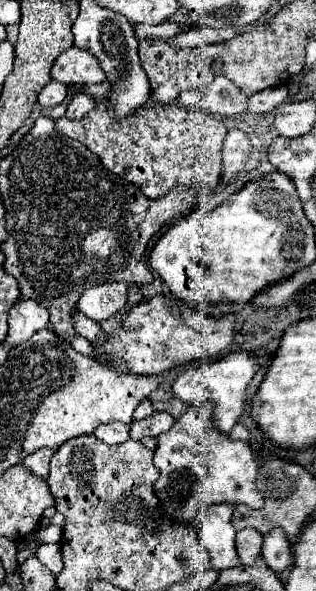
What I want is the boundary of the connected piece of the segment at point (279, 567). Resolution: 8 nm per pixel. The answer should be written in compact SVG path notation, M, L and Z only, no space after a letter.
M272 529L270 533L264 535L264 545L262 545L262 557L270 569L276 573L282 573L292 565L292 549L282 533L282 529Z

